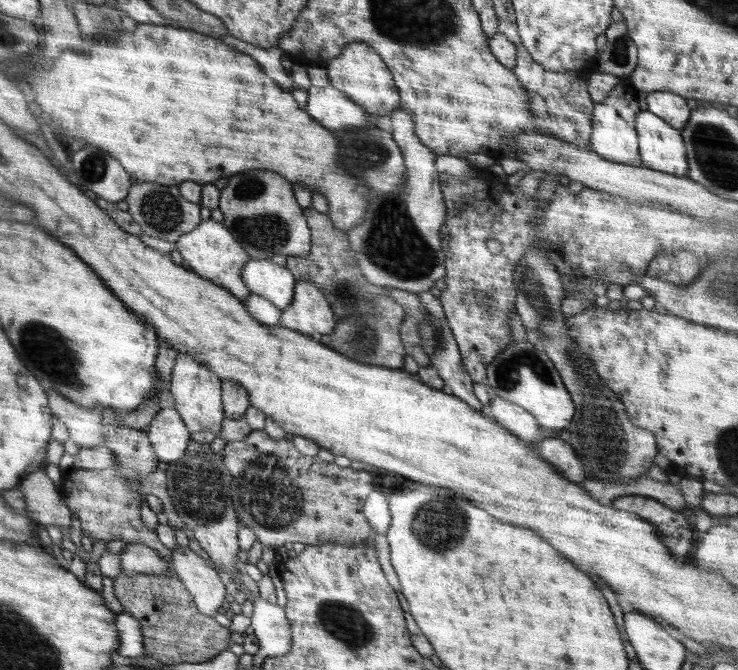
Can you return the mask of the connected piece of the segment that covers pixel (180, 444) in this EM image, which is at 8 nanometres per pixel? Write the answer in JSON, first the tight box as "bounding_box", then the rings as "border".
{"bounding_box":[146,409,191,463],"border":[[[160,409],[146,428],[154,456],[164,463],[184,456],[191,441],[191,433],[176,409]]]}

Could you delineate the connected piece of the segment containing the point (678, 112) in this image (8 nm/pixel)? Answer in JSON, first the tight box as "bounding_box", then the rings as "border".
{"bounding_box":[647,91,691,131],"border":[[[655,91],[648,93],[647,110],[665,120],[672,128],[680,131],[685,127],[691,115],[686,100],[674,92]]]}

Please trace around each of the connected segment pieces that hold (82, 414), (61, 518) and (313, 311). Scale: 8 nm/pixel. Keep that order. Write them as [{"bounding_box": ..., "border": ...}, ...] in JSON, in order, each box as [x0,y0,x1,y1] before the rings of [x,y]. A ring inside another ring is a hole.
[{"bounding_box":[48,390,106,448],"border":[[[55,390],[48,392],[48,406],[52,414],[67,426],[69,438],[76,445],[84,448],[103,445],[106,434],[103,433],[99,409],[87,409],[70,402]]]},{"bounding_box":[18,472,71,529],"border":[[[35,472],[34,474],[28,476],[27,479],[24,479],[18,487],[24,501],[26,501],[26,510],[31,514],[31,517],[36,520],[37,523],[40,523],[46,528],[53,529],[55,527],[66,526],[71,529],[71,513],[70,509],[66,507],[64,503],[64,498],[60,492],[60,488],[54,486],[52,480],[48,478],[45,472]]]},{"bounding_box":[279,280,336,337],"border":[[[311,280],[297,282],[292,302],[281,311],[279,325],[311,337],[331,333],[336,324],[323,292]]]}]

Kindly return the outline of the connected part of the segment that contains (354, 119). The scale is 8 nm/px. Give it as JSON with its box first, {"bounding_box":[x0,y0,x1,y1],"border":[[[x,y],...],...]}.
{"bounding_box":[306,84,374,130],"border":[[[330,84],[325,88],[310,85],[307,93],[306,111],[324,128],[344,130],[345,128],[367,128],[374,124],[372,113],[360,105],[354,104],[352,100]]]}

